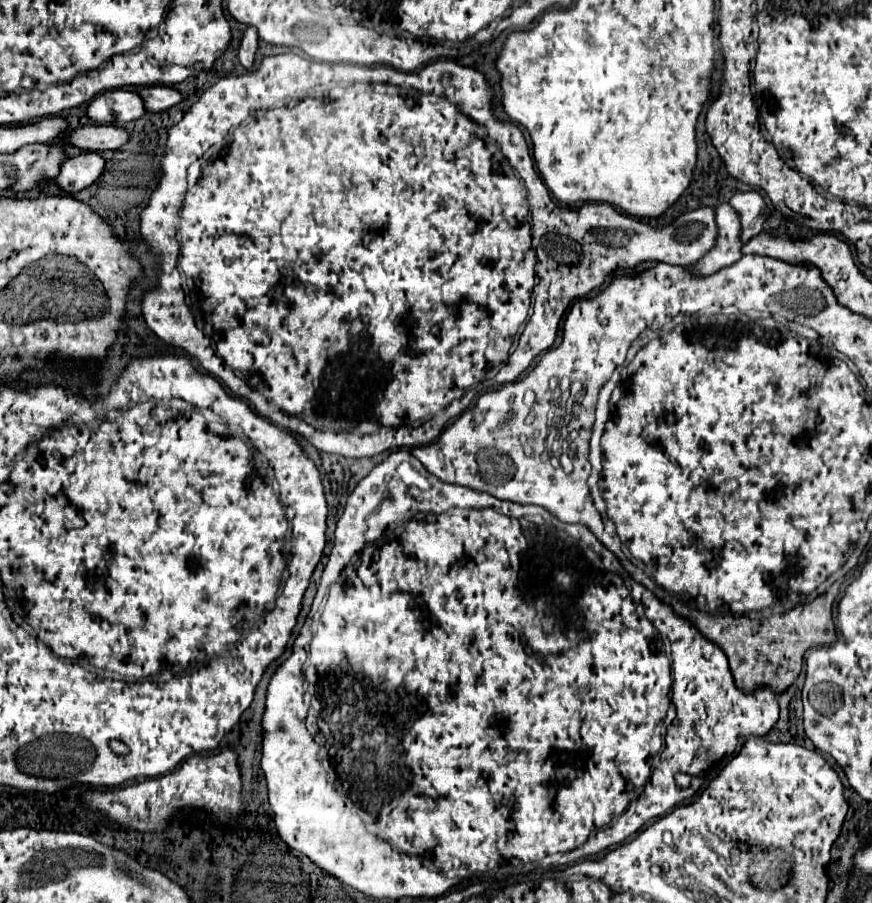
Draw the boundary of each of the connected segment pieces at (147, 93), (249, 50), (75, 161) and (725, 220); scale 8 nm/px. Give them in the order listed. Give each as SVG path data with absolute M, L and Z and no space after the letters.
M147 87L147 89L137 89L139 97L143 97L145 101L145 111L165 111L173 105L177 105L183 97L179 91L169 89L169 87Z
M247 27L245 33L243 33L243 39L241 39L239 55L237 55L239 63L241 63L245 69L251 69L251 67L253 67L255 51L257 51L257 29Z
M81 153L77 157L71 157L63 161L61 171L55 177L55 185L65 195L79 193L97 181L97 177L103 173L103 163L103 157L97 153Z
M721 203L715 207L715 221L717 221L717 243L715 247L703 257L703 261L697 261L695 265L687 267L693 275L713 275L717 269L729 267L735 261L741 259L741 223L735 215L733 207L729 203Z

